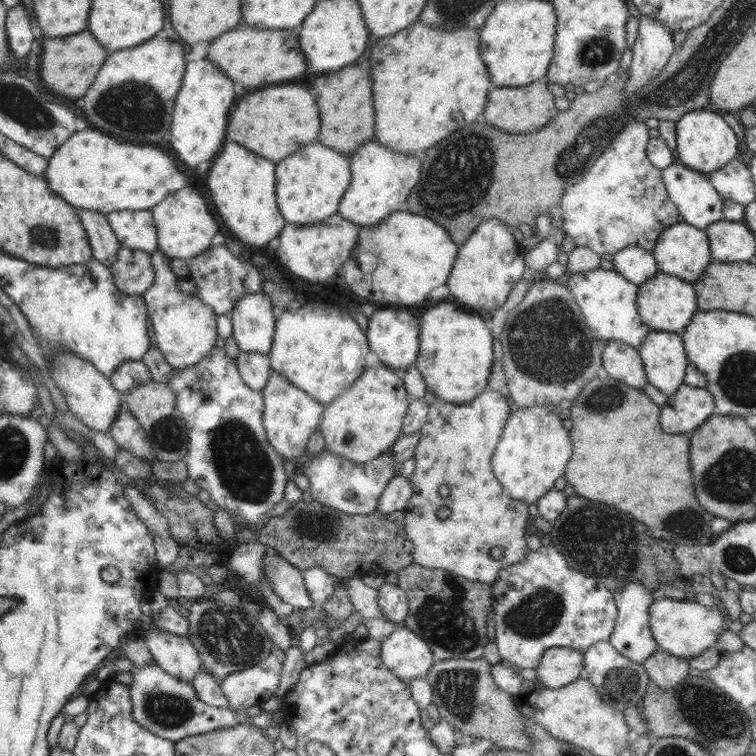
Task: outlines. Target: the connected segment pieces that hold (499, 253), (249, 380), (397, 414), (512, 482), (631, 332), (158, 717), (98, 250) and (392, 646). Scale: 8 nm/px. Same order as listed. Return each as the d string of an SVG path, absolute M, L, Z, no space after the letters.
M491 218L477 225L466 243L458 246L458 254L447 280L450 289L449 300L486 316L506 302L510 290L526 270L524 251L512 231L513 229L499 218Z
M241 351L234 361L242 380L252 390L262 391L272 371L269 355Z
M385 364L365 367L352 385L325 405L319 431L323 434L326 451L352 461L354 465L364 465L364 462L380 457L400 437L410 397L399 371Z
M545 406L519 408L509 414L492 456L492 471L494 477L512 499L523 501L528 506L536 504L541 496L554 488L554 483L558 478L565 474L566 466L572 457L572 441L562 421L557 411L548 410Z
M600 267L586 272L572 273L565 284L580 307L592 334L603 341L620 341L639 349L651 331L640 318L636 297L638 287L621 274Z
M153 660L150 664L132 669L134 680L128 686L132 701L132 718L140 727L160 738L178 742L184 737L206 734L238 725L241 718L232 708L216 708L202 702L191 681L184 682L164 672Z
M78 208L76 212L87 232L92 251L91 258L95 258L108 267L112 266L117 259L120 245L105 213L85 208Z
M398 626L381 642L380 656L384 666L405 683L424 678L436 661L429 644L405 626Z

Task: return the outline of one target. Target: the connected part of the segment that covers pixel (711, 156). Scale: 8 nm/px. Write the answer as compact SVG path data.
M702 110L683 114L677 120L676 134L679 162L692 170L707 174L726 166L737 156L738 138L718 112Z

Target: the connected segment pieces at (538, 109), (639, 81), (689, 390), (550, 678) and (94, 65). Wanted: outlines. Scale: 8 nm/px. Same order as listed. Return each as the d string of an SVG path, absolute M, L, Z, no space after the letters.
M544 80L534 81L526 86L494 87L484 108L481 119L510 134L534 132L546 126L559 112L554 104L554 96Z
M651 16L639 18L638 38L632 46L633 59L623 88L628 97L646 86L674 54L674 32Z
M682 386L661 407L660 428L664 432L691 435L710 415L715 404L712 394L705 388Z
M562 646L548 648L535 669L538 682L551 689L559 689L580 677L584 669L583 653Z
M88 30L66 37L46 38L42 44L42 64L39 70L45 92L76 100L83 98L108 54L108 50Z

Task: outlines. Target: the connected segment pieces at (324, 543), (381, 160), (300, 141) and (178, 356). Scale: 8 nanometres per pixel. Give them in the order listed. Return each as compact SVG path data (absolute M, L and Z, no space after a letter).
M302 500L292 504L284 515L270 519L261 529L257 531L252 531L250 528L238 529L235 535L237 543L258 541L268 545L269 549L276 551L302 571L321 568L326 570L326 573L338 578L339 581L345 581L356 577L361 579L364 575L372 572L377 574L397 573L397 570L412 564L412 554L404 550L403 547L403 542L407 539L405 520L404 510L391 514L372 512L366 515L356 515L336 513L318 501L313 500L311 504L307 504Z
M377 140L364 143L349 157L351 181L342 195L337 212L346 220L361 226L378 224L396 212L420 180L420 155L402 154L380 146Z
M296 84L268 85L248 94L236 104L229 120L228 141L237 142L276 164L301 146L317 142L321 125L314 98L306 88Z
M158 249L150 255L151 265L155 272L152 286L143 294L147 313L152 319L154 342L164 355L166 362L173 368L182 370L194 366L206 358L215 347L217 334L217 314L204 304L196 294L180 291L178 276L169 265L171 259Z

